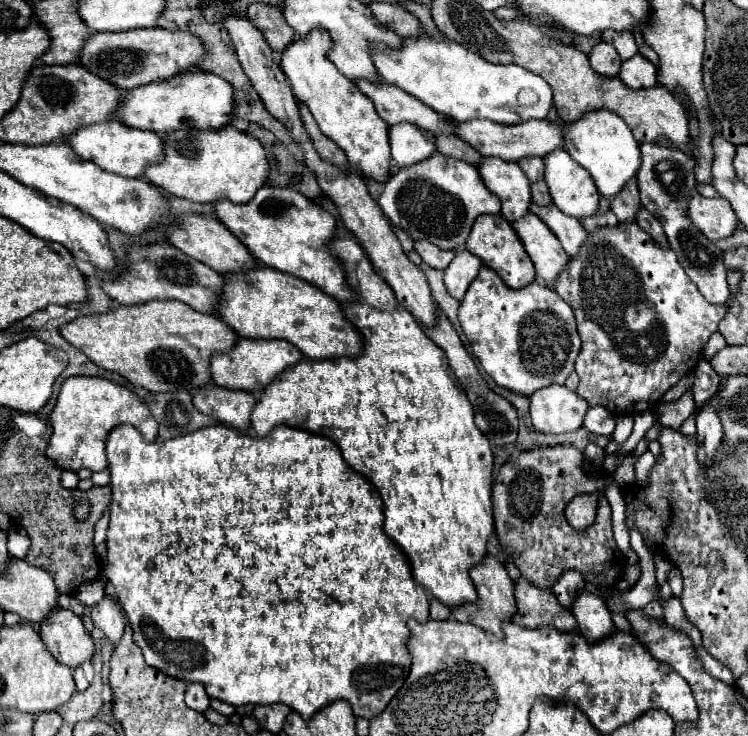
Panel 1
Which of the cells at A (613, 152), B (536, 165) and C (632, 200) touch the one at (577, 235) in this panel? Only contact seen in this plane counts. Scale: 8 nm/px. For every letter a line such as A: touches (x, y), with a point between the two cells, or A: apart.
A: apart
B: apart
C: apart

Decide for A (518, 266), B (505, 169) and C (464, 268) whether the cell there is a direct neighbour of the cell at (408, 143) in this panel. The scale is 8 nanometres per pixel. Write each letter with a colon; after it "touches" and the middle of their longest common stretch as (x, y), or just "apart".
A: apart
B: apart
C: apart

